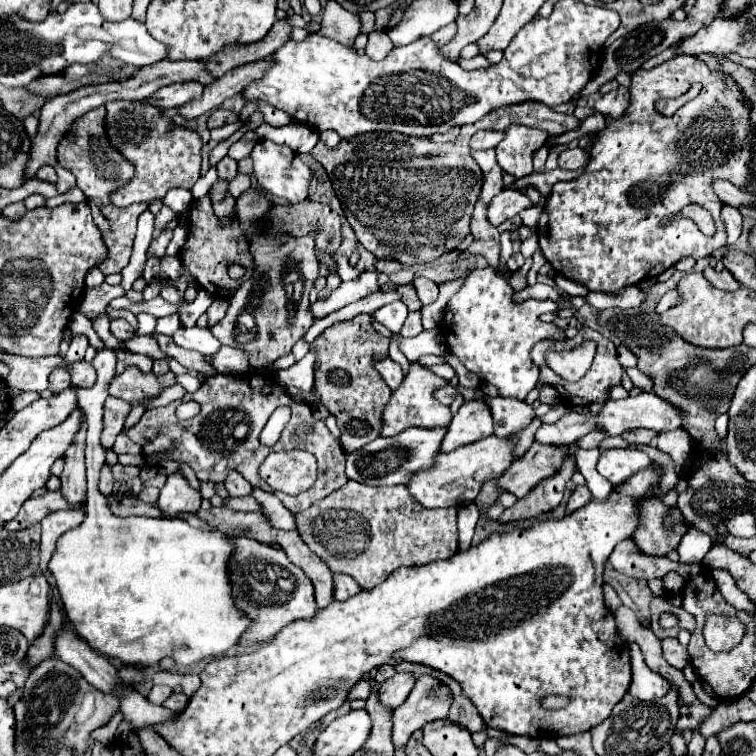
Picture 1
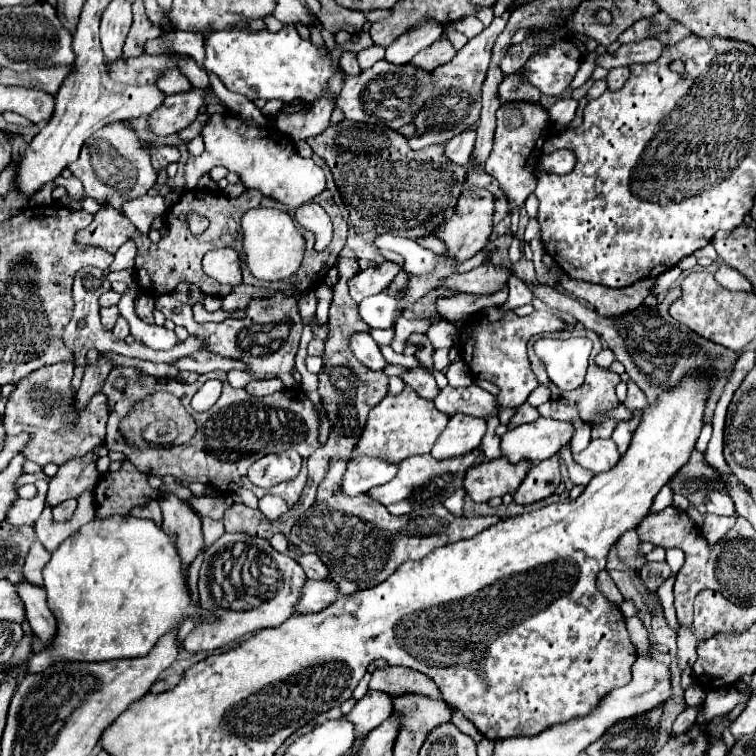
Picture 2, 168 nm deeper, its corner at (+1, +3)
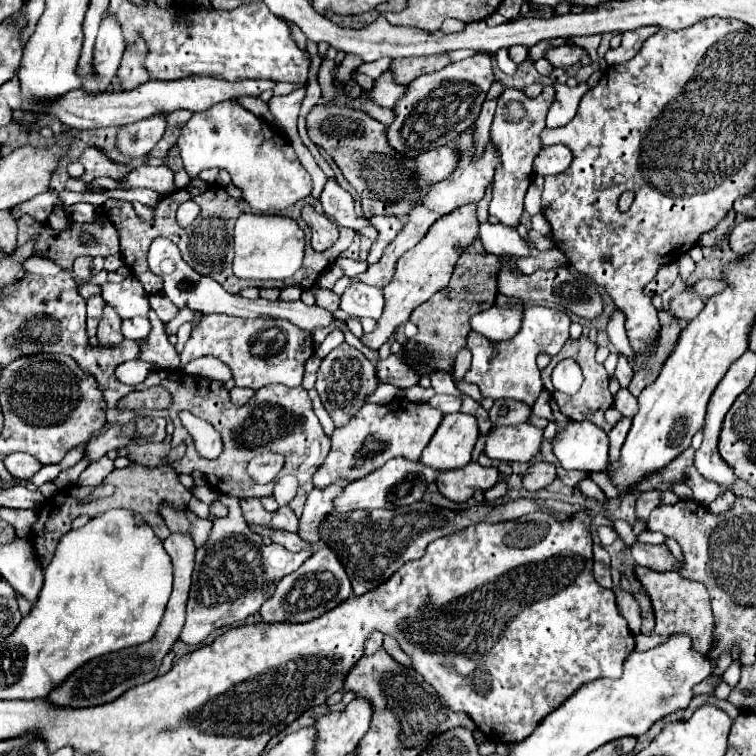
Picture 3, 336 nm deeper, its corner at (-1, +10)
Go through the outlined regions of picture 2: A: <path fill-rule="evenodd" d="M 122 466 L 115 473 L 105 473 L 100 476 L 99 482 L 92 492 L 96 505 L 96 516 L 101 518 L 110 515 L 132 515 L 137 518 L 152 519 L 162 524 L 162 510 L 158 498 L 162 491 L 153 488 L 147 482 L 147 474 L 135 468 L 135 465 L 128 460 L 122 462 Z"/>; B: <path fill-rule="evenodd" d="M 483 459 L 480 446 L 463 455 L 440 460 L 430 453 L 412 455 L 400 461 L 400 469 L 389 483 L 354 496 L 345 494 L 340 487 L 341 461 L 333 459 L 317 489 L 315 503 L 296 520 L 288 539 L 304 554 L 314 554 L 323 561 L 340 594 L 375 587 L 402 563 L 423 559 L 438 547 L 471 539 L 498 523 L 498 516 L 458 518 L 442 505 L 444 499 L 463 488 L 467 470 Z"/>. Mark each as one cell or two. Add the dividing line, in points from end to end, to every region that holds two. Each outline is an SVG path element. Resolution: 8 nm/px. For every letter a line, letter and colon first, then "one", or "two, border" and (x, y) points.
A: two, border (157, 499), (151, 498), (142, 505), (134, 506), (129, 511), (130, 513)
B: two, border (367, 494), (398, 515), (437, 502), (441, 504)

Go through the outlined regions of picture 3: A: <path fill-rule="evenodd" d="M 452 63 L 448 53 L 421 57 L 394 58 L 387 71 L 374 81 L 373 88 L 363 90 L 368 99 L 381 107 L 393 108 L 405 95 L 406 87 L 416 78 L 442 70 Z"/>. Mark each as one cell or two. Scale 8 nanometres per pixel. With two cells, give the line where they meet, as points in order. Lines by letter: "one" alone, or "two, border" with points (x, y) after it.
A: two, border (388, 68), (392, 79), (406, 86)

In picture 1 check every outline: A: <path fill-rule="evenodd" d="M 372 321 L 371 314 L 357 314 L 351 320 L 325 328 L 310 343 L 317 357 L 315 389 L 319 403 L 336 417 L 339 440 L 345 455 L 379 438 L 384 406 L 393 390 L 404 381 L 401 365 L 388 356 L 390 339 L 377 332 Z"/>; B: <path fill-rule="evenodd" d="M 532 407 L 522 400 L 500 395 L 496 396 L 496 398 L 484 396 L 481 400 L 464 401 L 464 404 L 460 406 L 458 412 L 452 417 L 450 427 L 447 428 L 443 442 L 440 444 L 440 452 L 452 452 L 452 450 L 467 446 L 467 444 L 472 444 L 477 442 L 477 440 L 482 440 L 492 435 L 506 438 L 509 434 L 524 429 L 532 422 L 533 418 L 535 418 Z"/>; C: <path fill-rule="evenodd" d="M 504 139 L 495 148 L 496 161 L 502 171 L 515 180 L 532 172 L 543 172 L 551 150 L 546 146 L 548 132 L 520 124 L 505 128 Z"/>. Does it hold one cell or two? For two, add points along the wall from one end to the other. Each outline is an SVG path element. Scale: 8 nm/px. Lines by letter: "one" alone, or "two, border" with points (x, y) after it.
A: two, border (388, 357), (384, 356), (377, 359), (372, 364), (372, 367), (392, 391)
B: two, border (480, 400), (485, 403), (491, 413), (493, 434)
C: two, border (545, 145), (542, 145), (531, 157), (533, 171)

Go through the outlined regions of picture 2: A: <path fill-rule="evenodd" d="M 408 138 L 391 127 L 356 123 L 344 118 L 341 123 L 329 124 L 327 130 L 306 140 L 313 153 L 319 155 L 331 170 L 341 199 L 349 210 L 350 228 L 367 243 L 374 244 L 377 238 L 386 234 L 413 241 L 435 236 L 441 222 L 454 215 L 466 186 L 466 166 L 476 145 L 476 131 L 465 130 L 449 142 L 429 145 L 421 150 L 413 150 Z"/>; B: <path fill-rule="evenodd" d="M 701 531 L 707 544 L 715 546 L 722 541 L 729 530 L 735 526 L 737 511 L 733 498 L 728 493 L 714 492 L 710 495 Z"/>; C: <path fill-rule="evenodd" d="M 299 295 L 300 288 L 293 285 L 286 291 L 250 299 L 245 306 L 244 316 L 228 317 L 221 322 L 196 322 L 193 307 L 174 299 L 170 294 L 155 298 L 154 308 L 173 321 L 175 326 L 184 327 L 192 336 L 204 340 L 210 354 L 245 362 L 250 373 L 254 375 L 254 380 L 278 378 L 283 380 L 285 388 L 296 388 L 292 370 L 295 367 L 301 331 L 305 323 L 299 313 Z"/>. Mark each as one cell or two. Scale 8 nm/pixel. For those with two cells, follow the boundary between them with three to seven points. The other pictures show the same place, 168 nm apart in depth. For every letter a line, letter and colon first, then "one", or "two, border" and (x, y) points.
A: two, border (446, 143), (446, 155), (454, 162), (465, 166)
B: two, border (707, 513), (721, 515), (735, 516)
C: one

